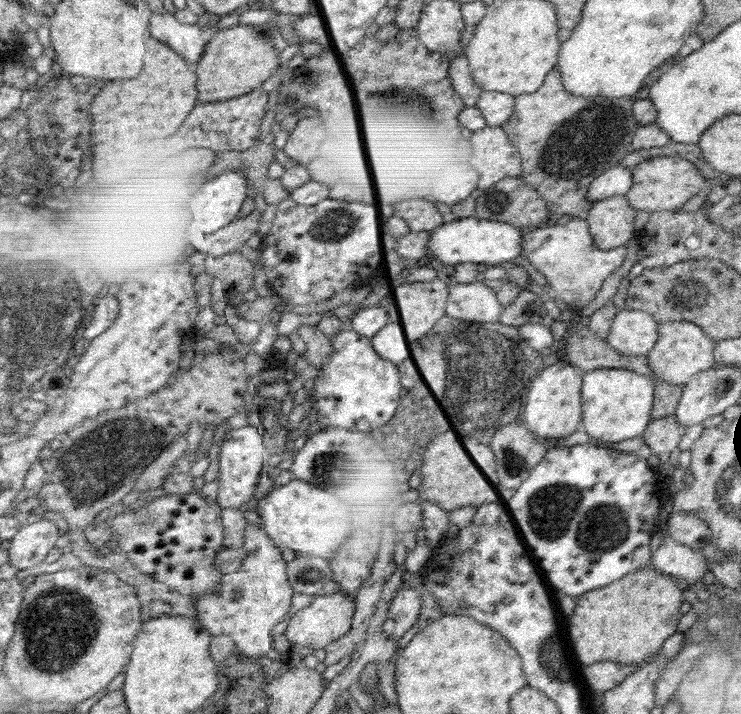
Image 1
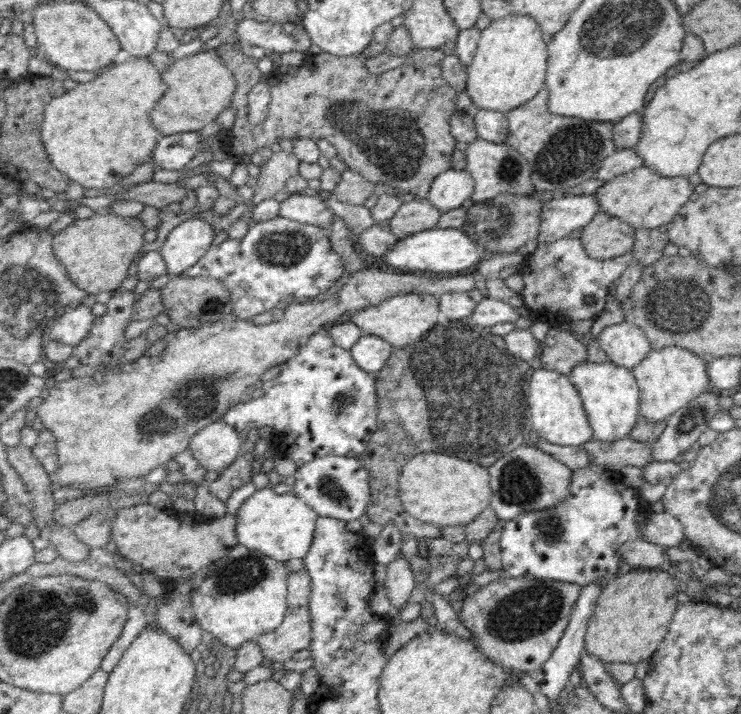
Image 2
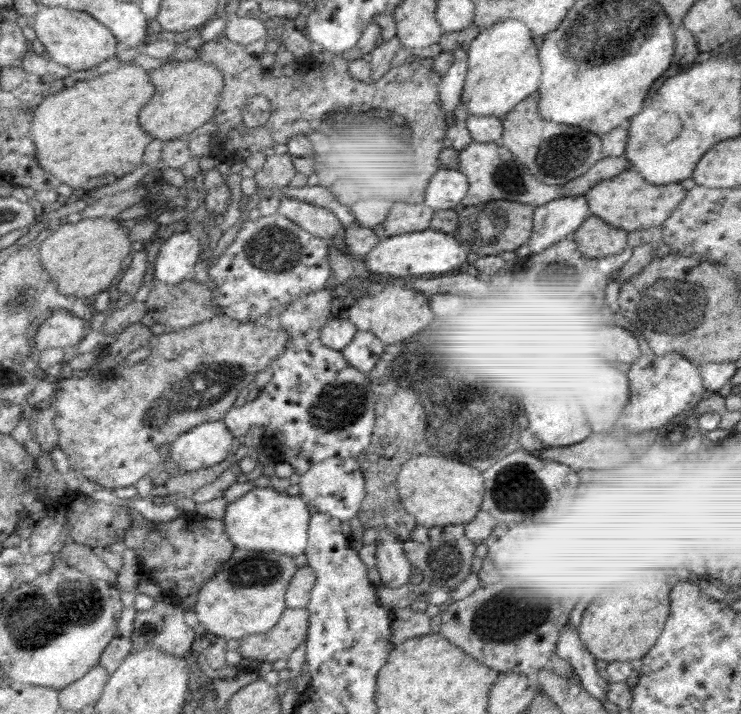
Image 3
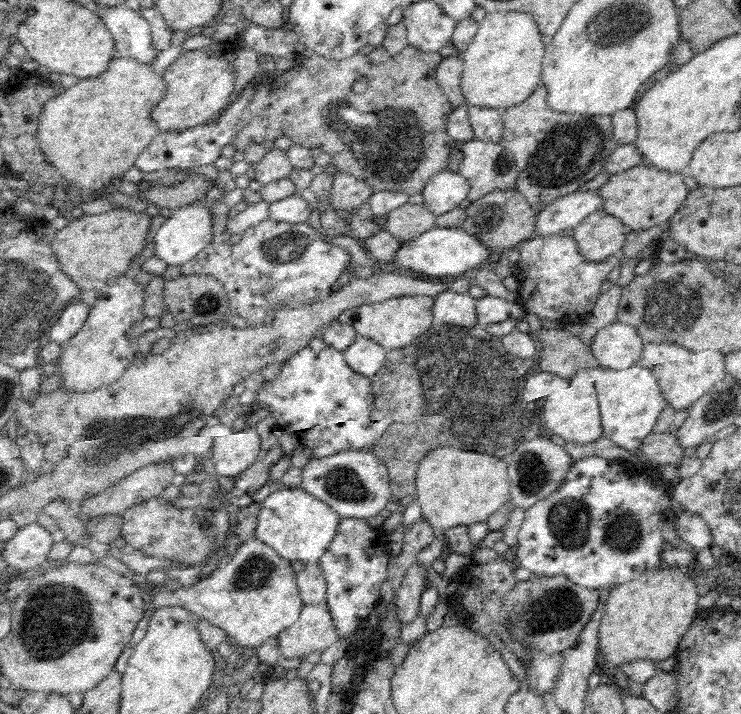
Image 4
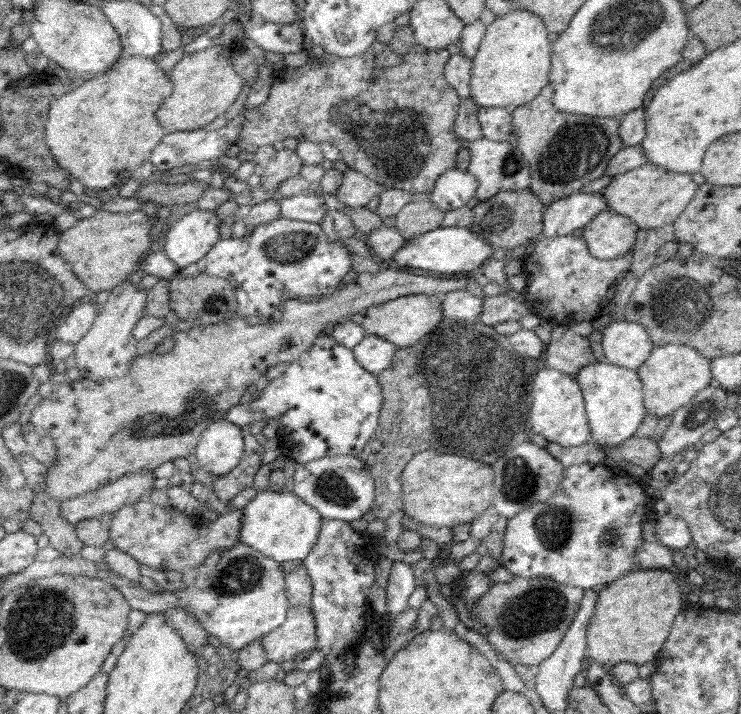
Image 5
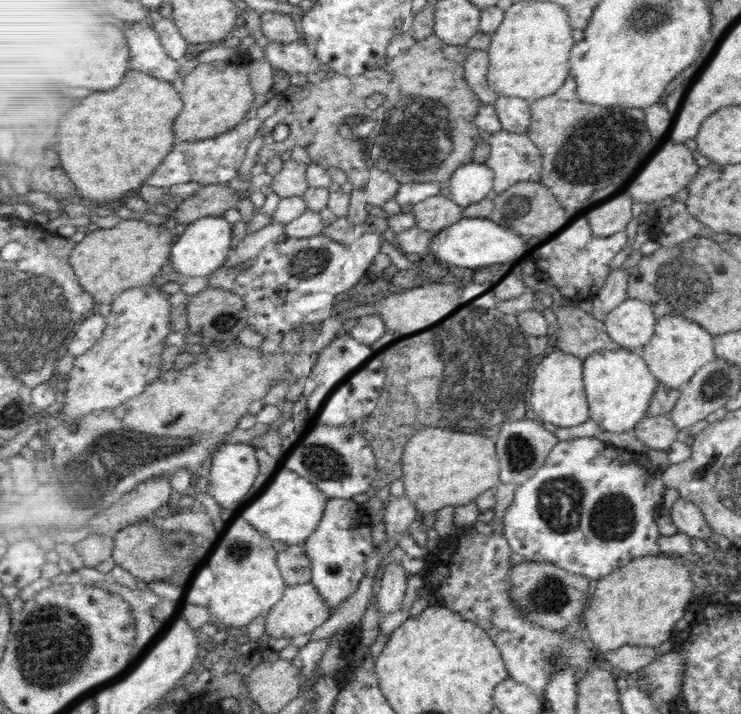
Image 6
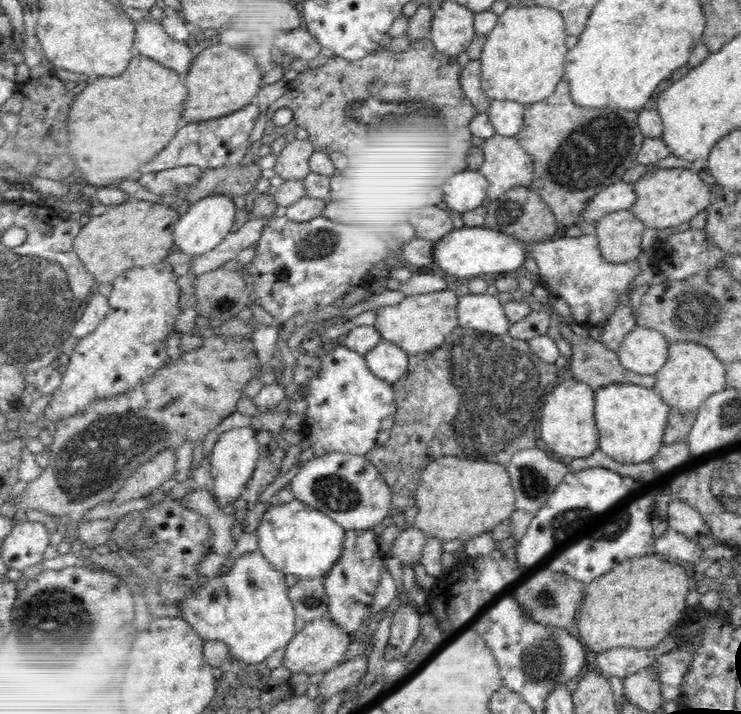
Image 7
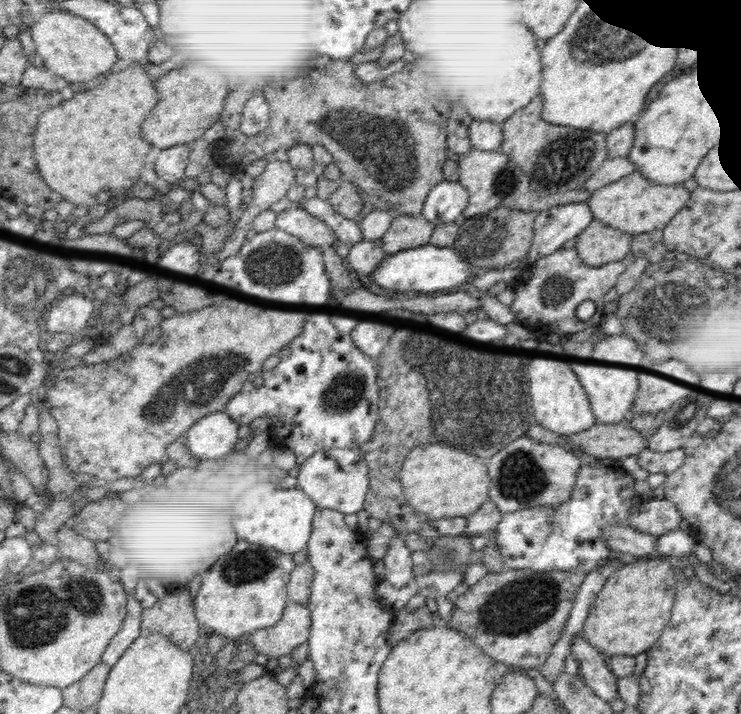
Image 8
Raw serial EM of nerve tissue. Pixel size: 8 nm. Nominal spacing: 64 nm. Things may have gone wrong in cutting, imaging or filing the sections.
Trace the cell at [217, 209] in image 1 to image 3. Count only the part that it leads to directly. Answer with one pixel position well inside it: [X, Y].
[175, 264]

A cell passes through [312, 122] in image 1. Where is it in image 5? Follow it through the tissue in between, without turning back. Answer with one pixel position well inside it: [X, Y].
[286, 164]

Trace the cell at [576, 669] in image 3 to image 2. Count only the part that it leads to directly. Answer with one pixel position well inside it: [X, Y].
[594, 676]

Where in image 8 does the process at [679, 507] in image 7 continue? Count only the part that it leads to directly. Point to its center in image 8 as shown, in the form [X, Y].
[655, 518]

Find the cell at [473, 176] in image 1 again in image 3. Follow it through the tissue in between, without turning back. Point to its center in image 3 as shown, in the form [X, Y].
[448, 189]

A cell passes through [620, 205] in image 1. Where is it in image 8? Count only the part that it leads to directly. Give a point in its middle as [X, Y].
[599, 244]

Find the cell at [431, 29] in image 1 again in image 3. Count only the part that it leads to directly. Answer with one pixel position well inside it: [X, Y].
[418, 27]

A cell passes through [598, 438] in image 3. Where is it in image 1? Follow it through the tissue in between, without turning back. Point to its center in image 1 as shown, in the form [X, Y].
[663, 435]

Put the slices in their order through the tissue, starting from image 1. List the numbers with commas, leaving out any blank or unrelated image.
1, 7, 6, 4, 5, 2, 8, 3

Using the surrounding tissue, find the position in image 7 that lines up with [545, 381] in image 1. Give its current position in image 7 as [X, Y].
[560, 398]

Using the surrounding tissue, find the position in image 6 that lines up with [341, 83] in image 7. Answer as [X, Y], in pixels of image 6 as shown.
[340, 98]

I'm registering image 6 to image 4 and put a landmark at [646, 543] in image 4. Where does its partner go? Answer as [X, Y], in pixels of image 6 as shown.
[634, 528]

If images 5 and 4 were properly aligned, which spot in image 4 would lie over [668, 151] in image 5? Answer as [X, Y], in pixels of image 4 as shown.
[656, 153]

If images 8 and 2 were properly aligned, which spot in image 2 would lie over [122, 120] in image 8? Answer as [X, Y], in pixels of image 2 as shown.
[125, 109]

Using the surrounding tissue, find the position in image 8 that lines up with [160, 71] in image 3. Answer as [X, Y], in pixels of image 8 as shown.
[158, 79]

